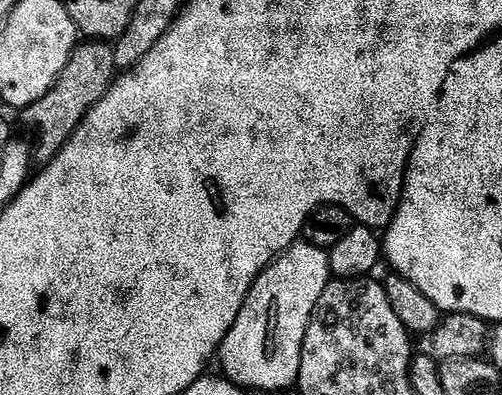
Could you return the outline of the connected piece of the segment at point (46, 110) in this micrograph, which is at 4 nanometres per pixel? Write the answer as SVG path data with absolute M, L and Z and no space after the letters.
M89 39L74 48L67 59L67 67L63 67L47 96L19 113L22 123L37 136L37 142L32 142L31 149L38 162L44 163L59 155L59 151L69 141L69 136L76 131L79 123L85 121L87 111L91 111L91 107L95 107L95 103L107 95L118 73L112 44Z

